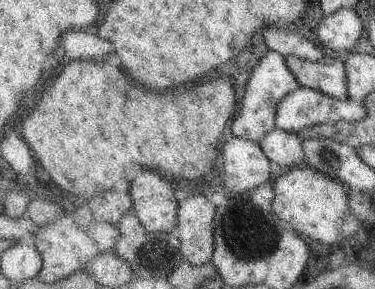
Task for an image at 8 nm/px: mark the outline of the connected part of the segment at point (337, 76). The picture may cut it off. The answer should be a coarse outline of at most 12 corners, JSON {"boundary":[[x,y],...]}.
{"boundary":[[340,58],[287,59],[302,86],[348,98]]}

